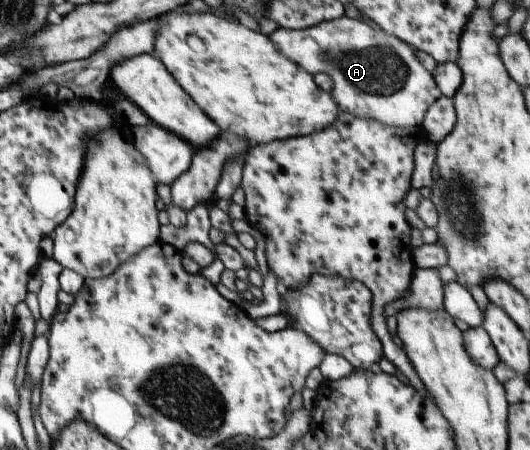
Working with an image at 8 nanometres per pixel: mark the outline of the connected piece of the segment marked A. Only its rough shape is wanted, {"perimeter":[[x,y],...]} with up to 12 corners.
{"perimeter":[[346,16],[277,27],[343,112],[417,127],[442,92],[409,44]]}

